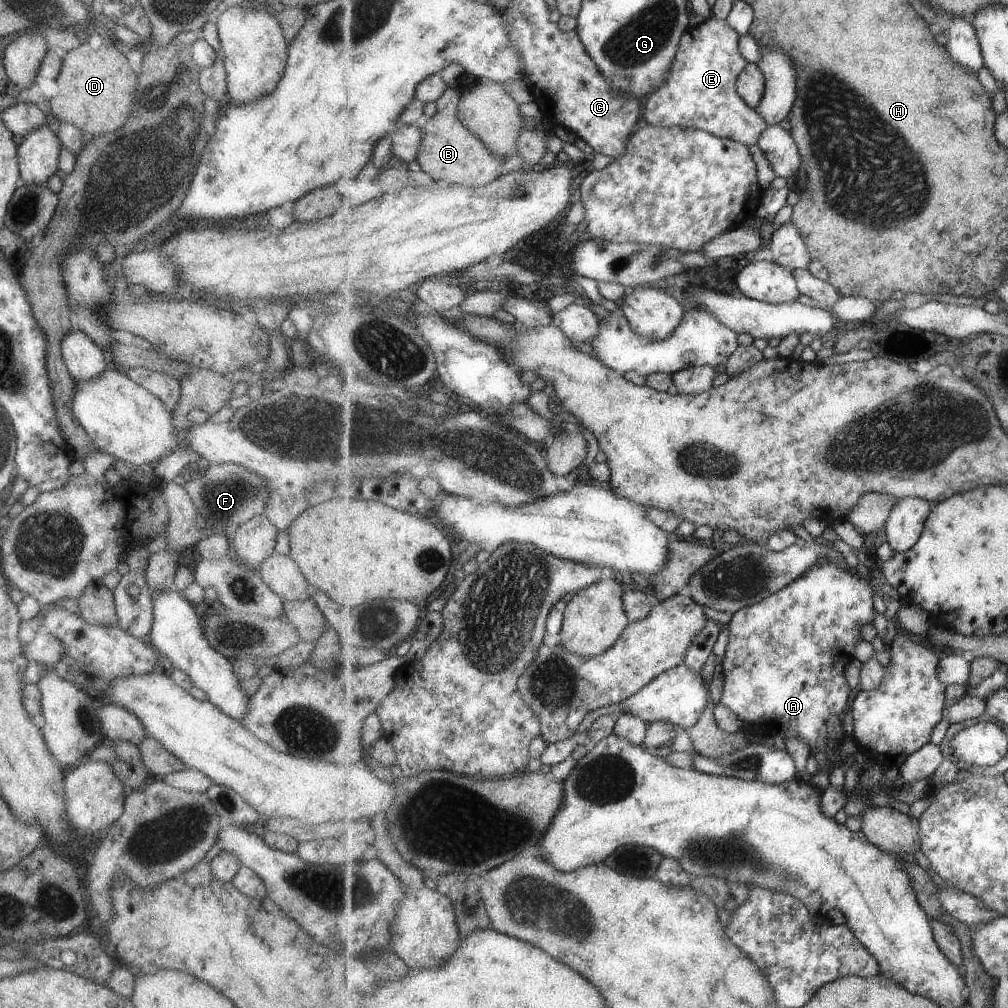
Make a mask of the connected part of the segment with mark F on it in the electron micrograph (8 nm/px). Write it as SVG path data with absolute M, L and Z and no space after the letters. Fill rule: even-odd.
M225 462L221 464L201 464L184 484L189 500L195 507L196 514L205 518L205 536L218 534L231 541L235 531L243 522L254 516L264 516L265 504L269 502L269 490L263 478L255 472Z

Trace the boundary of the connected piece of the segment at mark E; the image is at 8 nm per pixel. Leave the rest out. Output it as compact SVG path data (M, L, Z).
M715 16L685 32L667 82L643 101L646 122L661 127L701 129L748 147L757 146L769 124L738 92L737 79L749 64L739 52L739 38L739 32L726 19Z

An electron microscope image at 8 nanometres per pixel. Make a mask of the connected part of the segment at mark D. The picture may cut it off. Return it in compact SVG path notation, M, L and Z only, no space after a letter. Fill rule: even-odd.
M87 42L68 50L61 61L61 68L57 78L54 78L58 86L56 98L49 101L48 109L59 121L63 121L78 128L82 134L90 134L93 137L101 136L117 130L125 124L127 116L133 110L135 91L137 90L138 76L131 70L125 56L117 50L115 44L104 42L97 50L89 47Z

